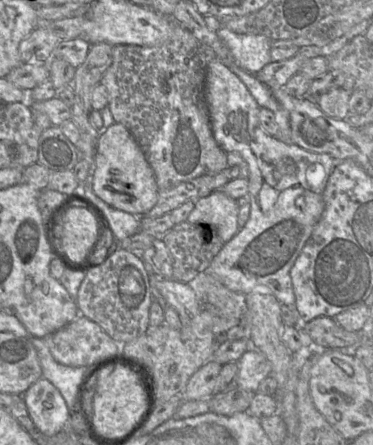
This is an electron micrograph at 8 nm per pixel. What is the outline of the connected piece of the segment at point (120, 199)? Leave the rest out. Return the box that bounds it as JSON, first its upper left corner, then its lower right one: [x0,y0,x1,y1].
[92,122,159,217]

